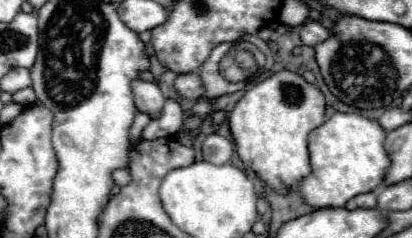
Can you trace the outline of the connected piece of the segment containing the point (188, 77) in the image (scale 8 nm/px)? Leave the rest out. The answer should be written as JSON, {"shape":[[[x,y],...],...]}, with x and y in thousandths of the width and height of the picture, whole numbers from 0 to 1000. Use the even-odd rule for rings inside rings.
{"shape":[[[459,303],[459,311],[430,311],[425,328],[425,378],[454,412],[454,420],[478,420],[493,403],[498,370],[488,345],[488,319],[478,303]]]}

